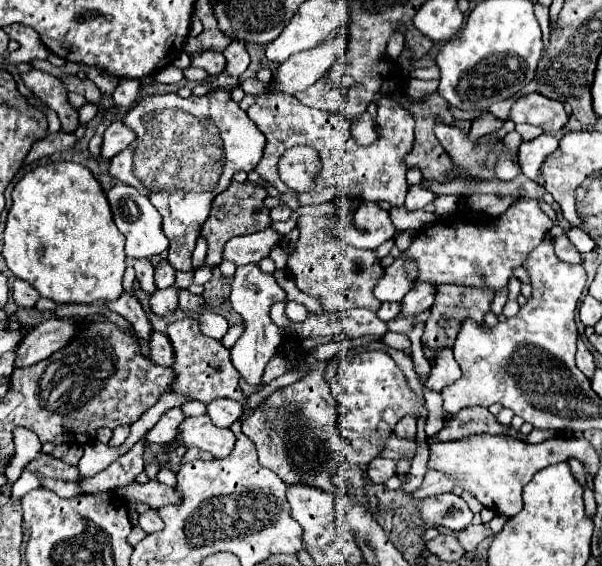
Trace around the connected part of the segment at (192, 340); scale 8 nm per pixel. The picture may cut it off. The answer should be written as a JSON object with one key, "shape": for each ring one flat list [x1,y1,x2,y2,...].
{"shape":[[185,317,181,321,175,321,169,325,167,335,175,349,175,365,173,371,177,373,175,383,171,385,171,391,187,395,191,399,199,399,203,403,211,403,215,397,231,397,237,401,247,401,239,389,239,371,235,371,229,351,221,345,217,339,203,337,199,331,199,325,195,319]]}

